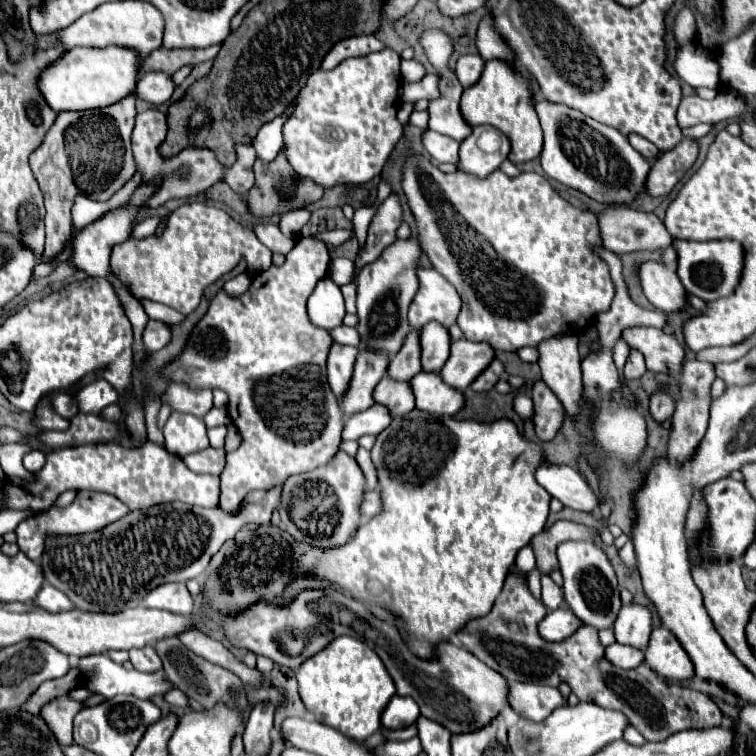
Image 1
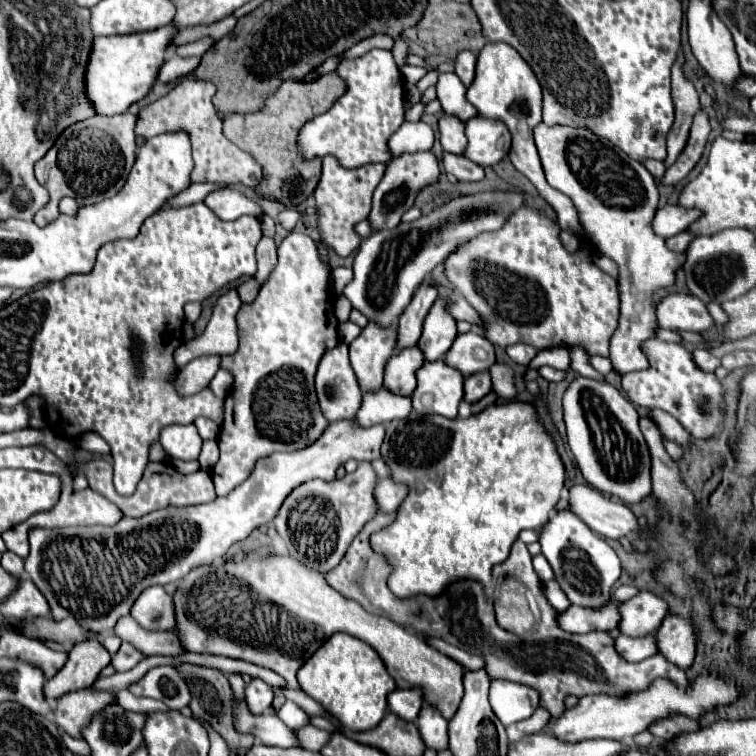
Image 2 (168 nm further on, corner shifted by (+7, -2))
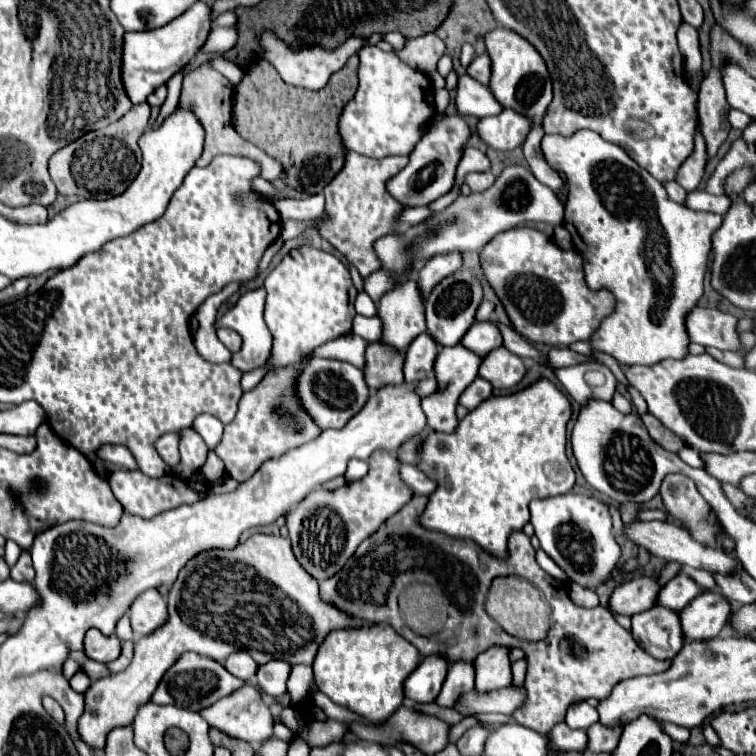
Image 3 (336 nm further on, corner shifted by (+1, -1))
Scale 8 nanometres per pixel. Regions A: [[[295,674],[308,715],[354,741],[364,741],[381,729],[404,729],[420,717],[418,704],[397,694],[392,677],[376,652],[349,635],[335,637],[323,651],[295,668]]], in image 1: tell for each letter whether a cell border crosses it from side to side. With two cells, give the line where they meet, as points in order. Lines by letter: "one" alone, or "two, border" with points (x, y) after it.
A: two, border (396, 694), (387, 702), (380, 714), (381, 728)

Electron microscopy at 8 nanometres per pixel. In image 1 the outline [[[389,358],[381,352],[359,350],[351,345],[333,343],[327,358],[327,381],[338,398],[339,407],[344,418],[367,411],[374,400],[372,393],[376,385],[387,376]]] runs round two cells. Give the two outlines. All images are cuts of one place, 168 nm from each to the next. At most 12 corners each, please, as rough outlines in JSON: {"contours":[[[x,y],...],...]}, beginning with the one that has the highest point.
{"contours":[[[333,343],[327,381],[338,399],[347,391],[359,348]],[[359,350],[347,391],[344,418],[367,411],[387,376],[389,358]]]}

